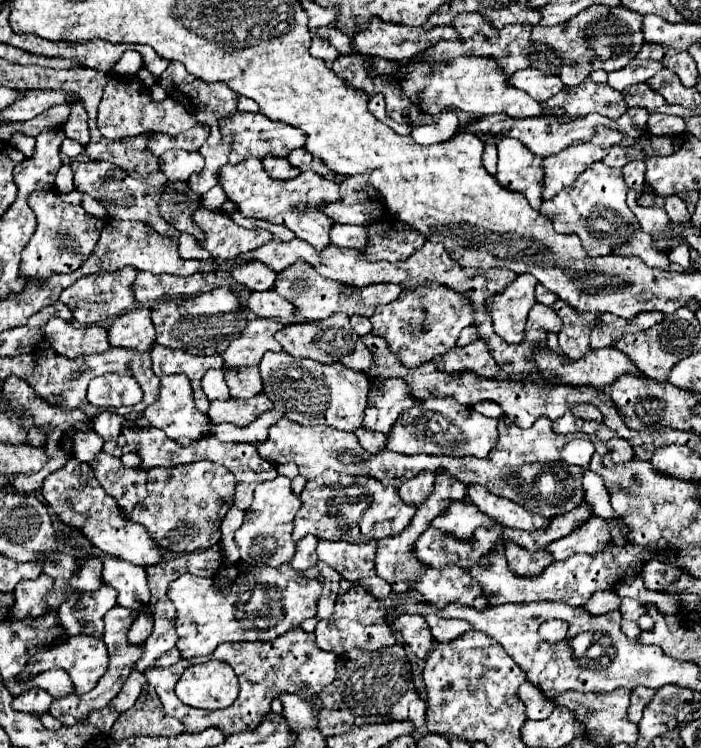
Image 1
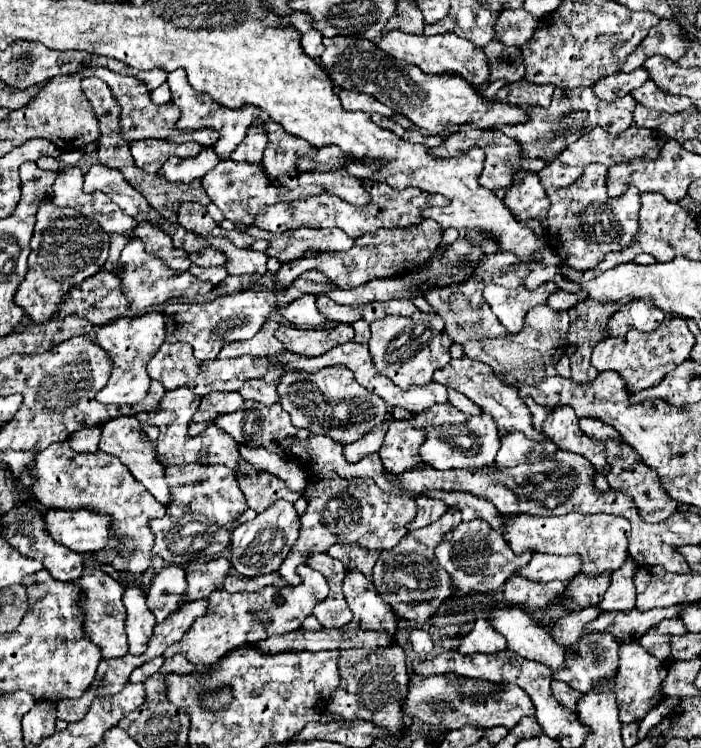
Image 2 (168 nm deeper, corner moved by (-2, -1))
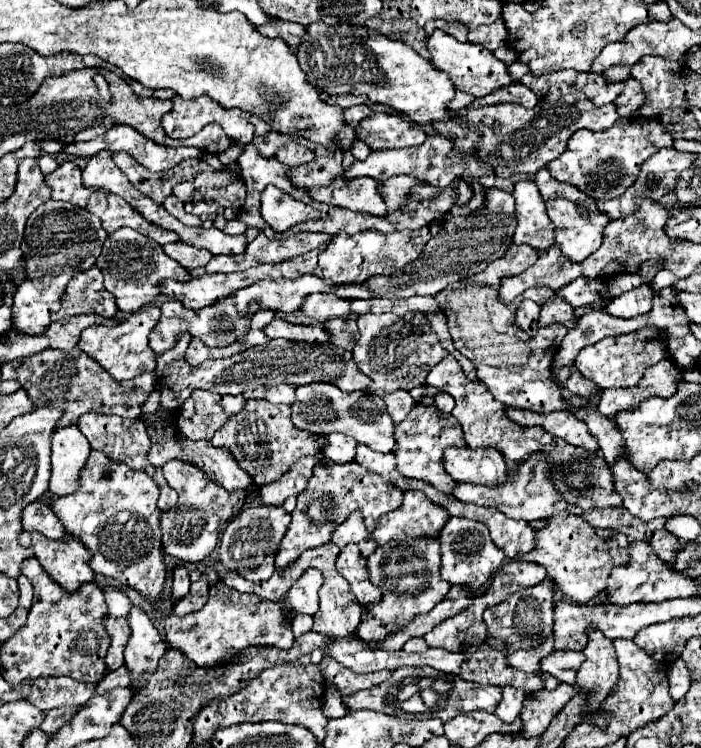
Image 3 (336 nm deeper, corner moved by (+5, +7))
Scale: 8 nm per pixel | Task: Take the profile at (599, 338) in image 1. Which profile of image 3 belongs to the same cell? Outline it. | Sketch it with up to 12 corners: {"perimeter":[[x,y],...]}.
{"perimeter":[[649,284],[613,298],[605,310],[617,318],[647,314]]}

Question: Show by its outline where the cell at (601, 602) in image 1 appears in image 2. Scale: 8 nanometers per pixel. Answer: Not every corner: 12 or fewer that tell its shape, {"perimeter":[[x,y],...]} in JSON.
{"perimeter":[[598,606],[570,612],[558,620],[552,638],[572,646],[582,626],[600,614]]}

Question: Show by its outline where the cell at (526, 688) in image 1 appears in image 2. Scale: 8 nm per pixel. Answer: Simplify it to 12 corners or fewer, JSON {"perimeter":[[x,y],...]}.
{"perimeter":[[412,676],[404,716],[448,730],[514,728],[534,716],[528,694],[502,684],[476,704],[458,676]]}

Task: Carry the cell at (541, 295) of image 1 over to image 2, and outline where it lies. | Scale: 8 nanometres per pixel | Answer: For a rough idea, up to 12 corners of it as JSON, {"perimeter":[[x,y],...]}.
{"perimeter":[[560,290],[548,298],[548,306],[568,310],[588,298],[586,292]]}

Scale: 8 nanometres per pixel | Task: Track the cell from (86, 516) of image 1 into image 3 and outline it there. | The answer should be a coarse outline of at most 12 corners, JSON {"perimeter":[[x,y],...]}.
{"perimeter":[[47,502],[23,510],[23,530],[65,540],[67,530]]}

